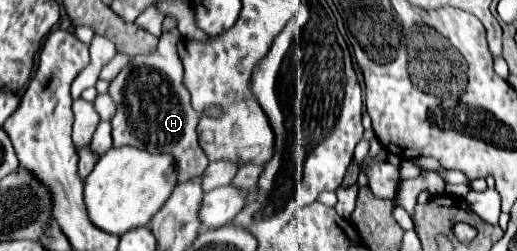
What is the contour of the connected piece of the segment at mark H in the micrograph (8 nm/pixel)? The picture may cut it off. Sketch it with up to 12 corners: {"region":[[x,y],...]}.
{"region":[[180,31],[110,81],[112,145],[170,153],[200,177]]}

